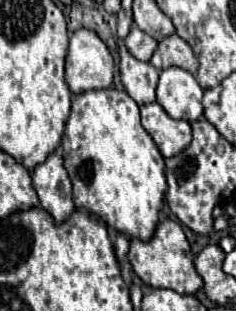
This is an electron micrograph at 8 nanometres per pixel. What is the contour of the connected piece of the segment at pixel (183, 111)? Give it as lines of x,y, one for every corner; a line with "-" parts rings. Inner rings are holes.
168,67
160,73
156,101
172,119
196,121
202,117
202,89
192,73
180,67

